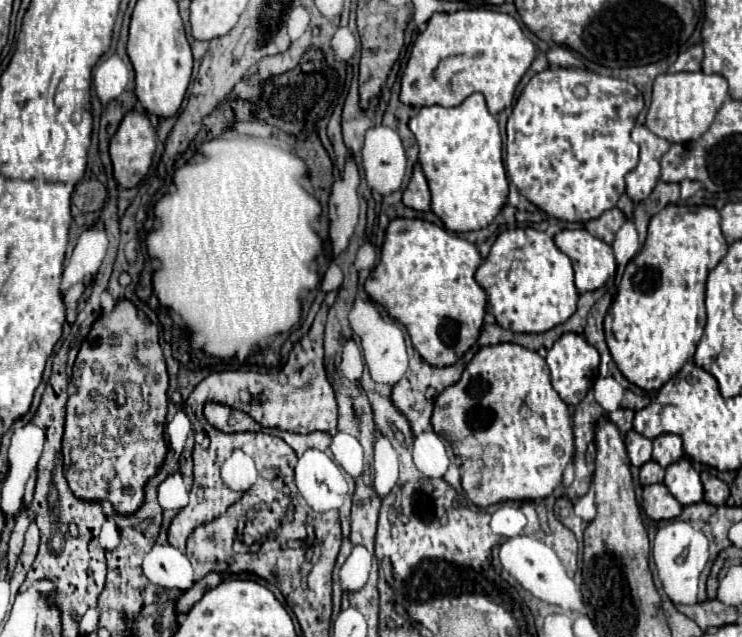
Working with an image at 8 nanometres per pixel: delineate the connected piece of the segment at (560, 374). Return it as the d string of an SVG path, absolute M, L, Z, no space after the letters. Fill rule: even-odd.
M569 332L569 334L563 334L553 344L553 348L547 352L547 366L549 366L549 372L551 372L553 388L559 392L563 402L571 404L571 406L577 406L585 398L585 394L593 388L593 384L597 380L599 352L587 342L585 336Z

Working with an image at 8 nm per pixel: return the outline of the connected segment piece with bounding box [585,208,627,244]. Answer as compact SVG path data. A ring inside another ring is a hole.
M611 208L611 210L607 210L601 218L587 222L585 228L587 228L593 236L599 236L603 242L611 244L613 238L615 238L615 234L617 234L617 230L623 226L625 220L627 220L627 218L625 218L625 214L623 214L619 208Z

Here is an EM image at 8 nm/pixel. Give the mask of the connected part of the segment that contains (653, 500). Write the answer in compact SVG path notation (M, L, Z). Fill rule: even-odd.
M649 484L643 488L643 510L653 520L673 520L683 506L671 496L665 484Z

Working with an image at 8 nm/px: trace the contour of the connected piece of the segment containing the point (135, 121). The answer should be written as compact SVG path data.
M137 108L129 110L125 114L125 118L121 120L119 130L115 132L115 136L111 138L111 144L109 144L111 162L113 162L113 170L115 170L115 180L121 186L133 188L145 178L145 174L147 174L147 170L149 170L151 162L153 162L155 140L157 140L157 134L151 128L151 118L143 110L137 110Z

